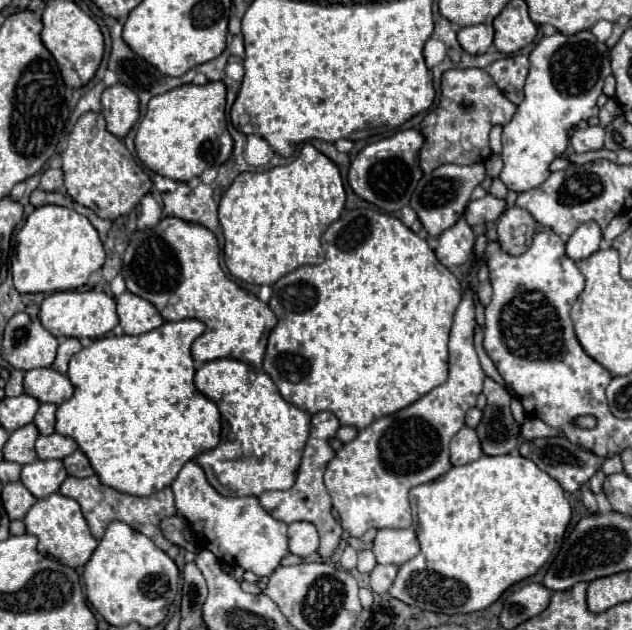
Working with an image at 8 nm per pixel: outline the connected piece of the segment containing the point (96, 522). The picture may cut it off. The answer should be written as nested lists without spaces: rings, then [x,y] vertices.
[[[91,475],[87,479],[77,479],[77,477],[67,477],[63,483],[61,483],[61,489],[59,489],[61,495],[65,497],[71,497],[75,499],[79,505],[81,505],[81,511],[83,511],[83,517],[91,529],[91,535],[99,541],[107,529],[107,525],[111,521],[123,521],[127,525],[131,525],[135,531],[141,531],[143,535],[147,535],[149,539],[153,539],[153,543],[157,543],[157,547],[161,547],[163,551],[167,551],[173,543],[167,541],[159,529],[159,523],[161,519],[165,517],[171,517],[177,513],[175,509],[175,503],[173,503],[173,491],[171,487],[165,487],[149,497],[133,497],[133,495],[127,495],[127,493],[119,493],[117,489],[113,487],[107,487],[99,481],[97,475]]]

